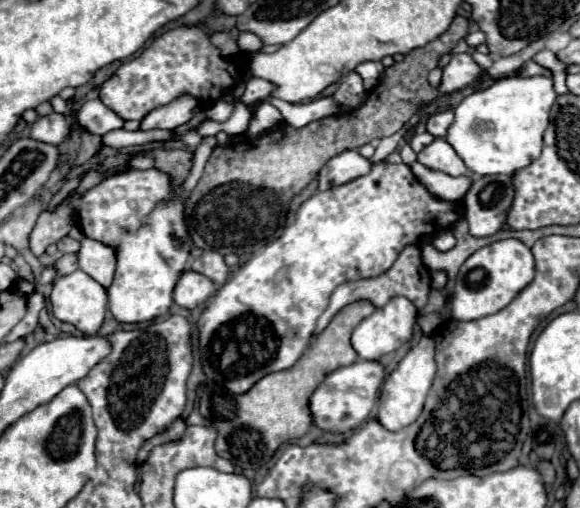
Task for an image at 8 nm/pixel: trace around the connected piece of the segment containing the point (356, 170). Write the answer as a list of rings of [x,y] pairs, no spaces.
[[[357,149],[343,151],[343,153],[335,155],[333,159],[329,159],[327,165],[321,169],[319,191],[339,187],[355,177],[367,175],[371,171],[371,167],[373,167],[373,163],[367,157],[363,157]]]

